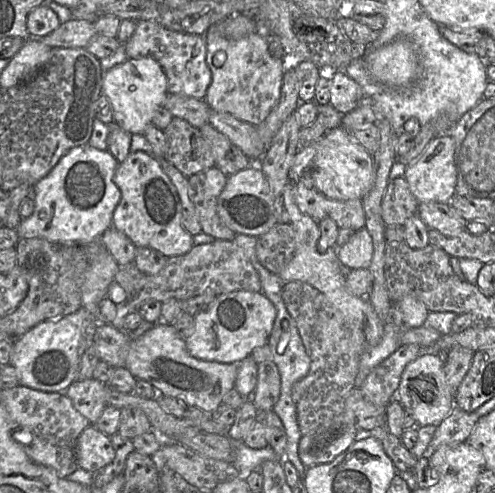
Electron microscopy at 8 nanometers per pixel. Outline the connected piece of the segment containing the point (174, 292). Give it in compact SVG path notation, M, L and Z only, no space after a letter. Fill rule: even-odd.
M216 239L210 243L194 245L180 256L168 257L165 266L154 275L141 272L134 261L119 266L118 273L99 304L97 317L92 319L99 324L109 324L122 330L125 317L138 311L147 300L164 302L175 298L181 301L204 293L220 295L237 290L261 292L259 274L241 247L232 240Z

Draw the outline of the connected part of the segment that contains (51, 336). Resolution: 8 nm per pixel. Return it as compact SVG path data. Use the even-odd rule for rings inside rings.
M66 317L45 320L15 341L10 364L16 369L19 385L44 392L65 392L77 378L82 338L81 329Z

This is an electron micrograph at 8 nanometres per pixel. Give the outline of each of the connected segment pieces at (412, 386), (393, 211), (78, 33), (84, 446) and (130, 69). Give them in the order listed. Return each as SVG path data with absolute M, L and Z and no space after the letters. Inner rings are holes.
M422 354L404 369L396 392L396 398L404 410L410 413L418 427L438 426L455 407L455 395L446 381L443 354Z
M404 177L390 180L381 204L385 225L404 225L408 218L417 214L418 204Z
M72 19L60 24L50 34L37 39L52 48L86 48L97 34L93 22Z
M90 424L77 441L78 466L95 474L115 458L115 449L110 437Z
M150 56L128 59L103 73L102 91L112 104L115 123L130 134L144 135L156 109L164 106L168 95L167 78Z

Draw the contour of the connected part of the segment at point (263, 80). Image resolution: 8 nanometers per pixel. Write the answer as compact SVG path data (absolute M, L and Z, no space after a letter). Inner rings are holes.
M214 24L204 34L204 39L207 47L206 64L212 74L204 101L213 111L231 114L253 126L259 125L279 100L288 61L271 55L268 41L261 32L231 40L222 36ZM220 50L225 52L226 60L220 67L216 67L213 57Z

